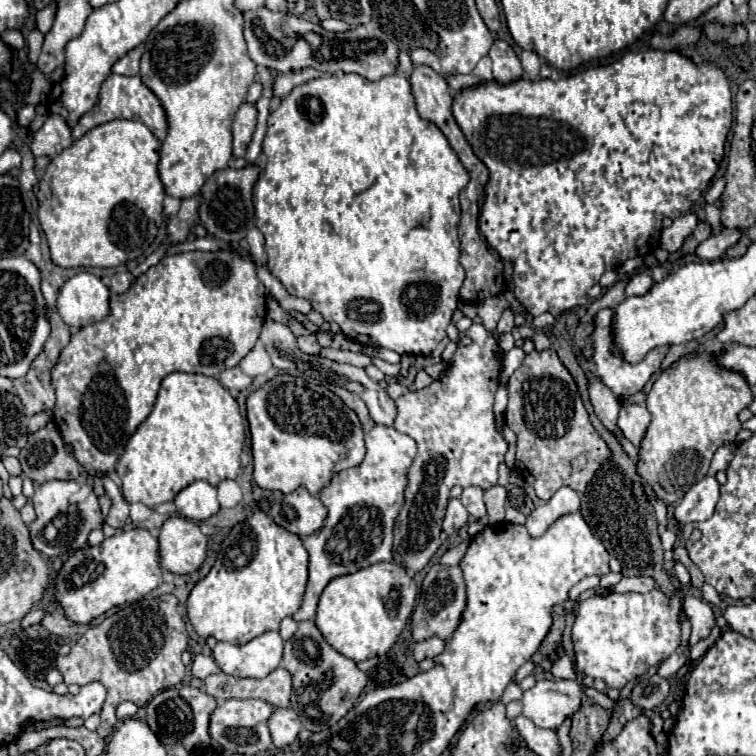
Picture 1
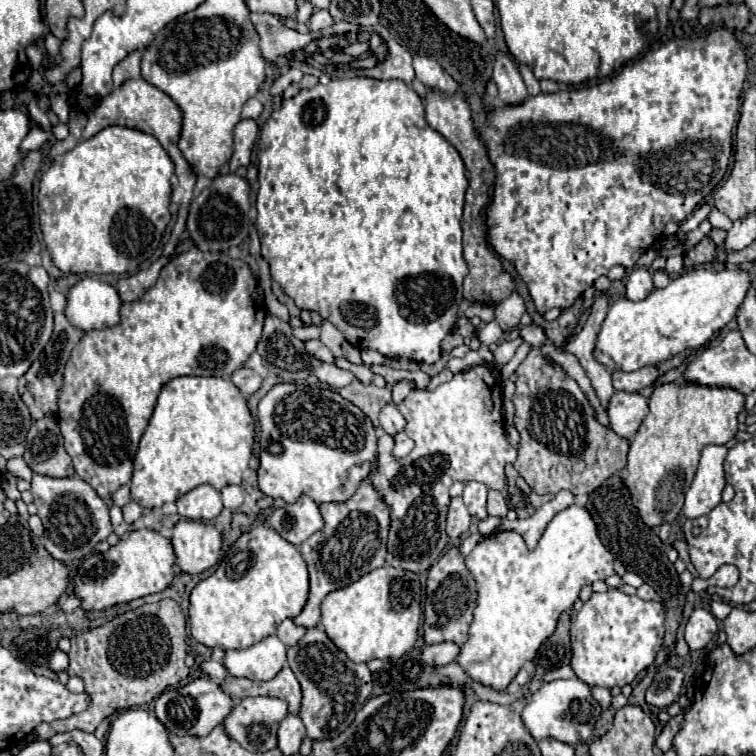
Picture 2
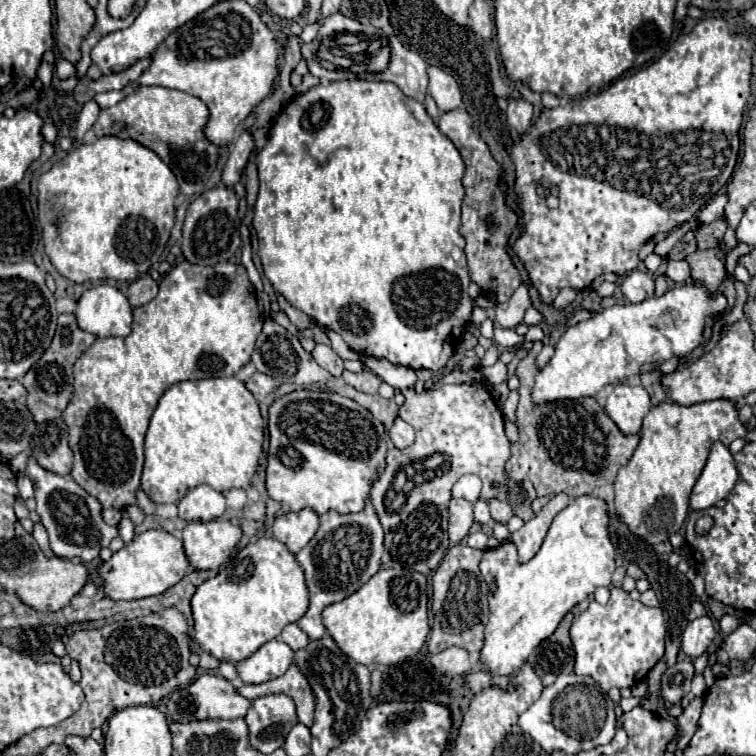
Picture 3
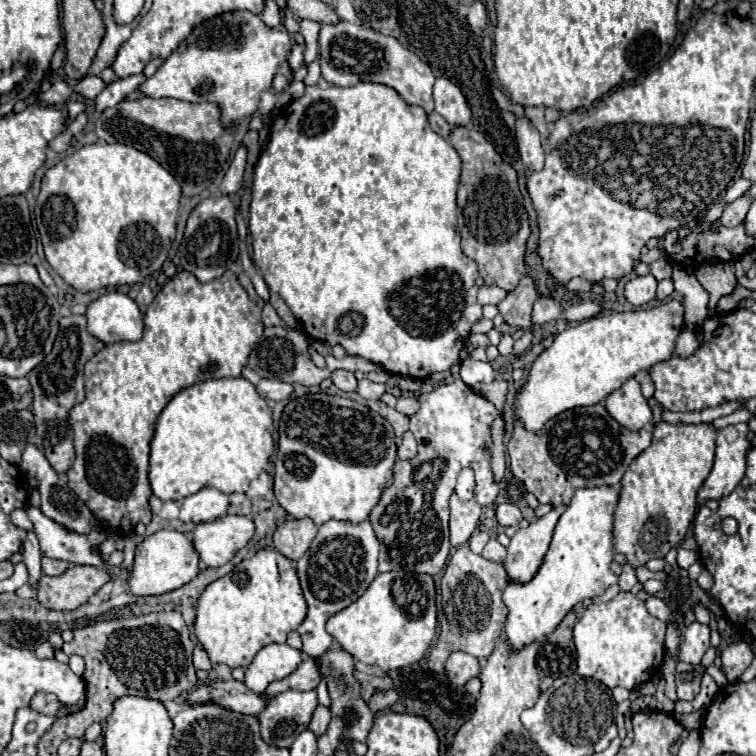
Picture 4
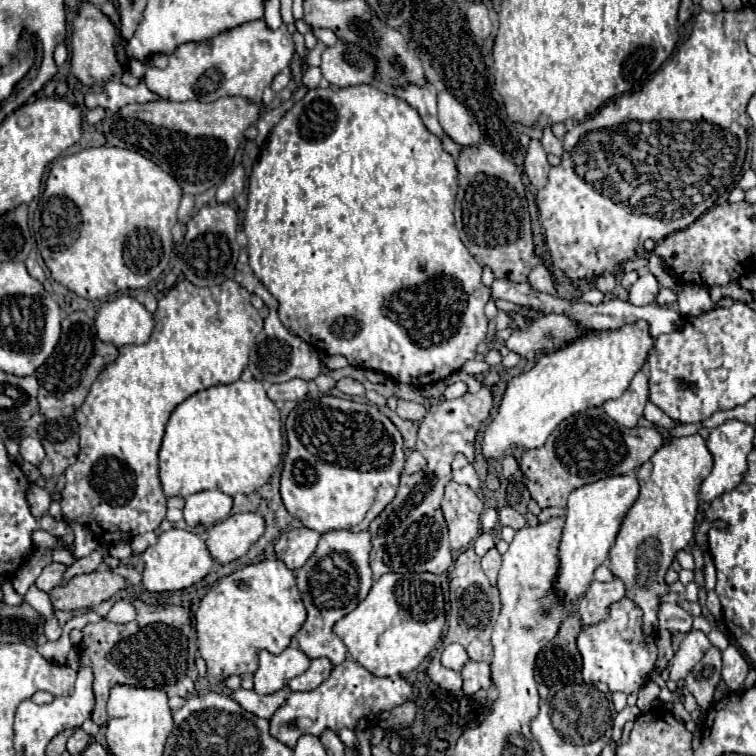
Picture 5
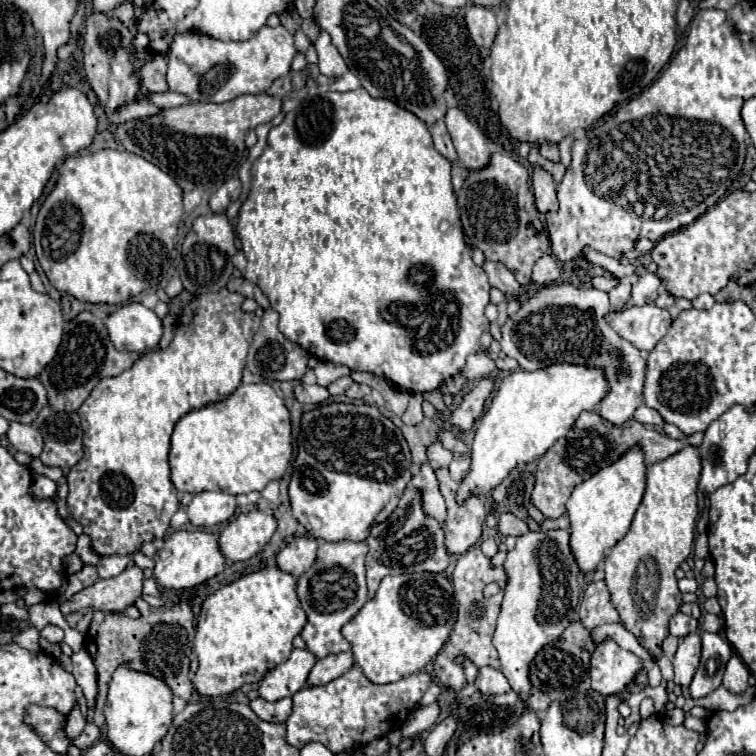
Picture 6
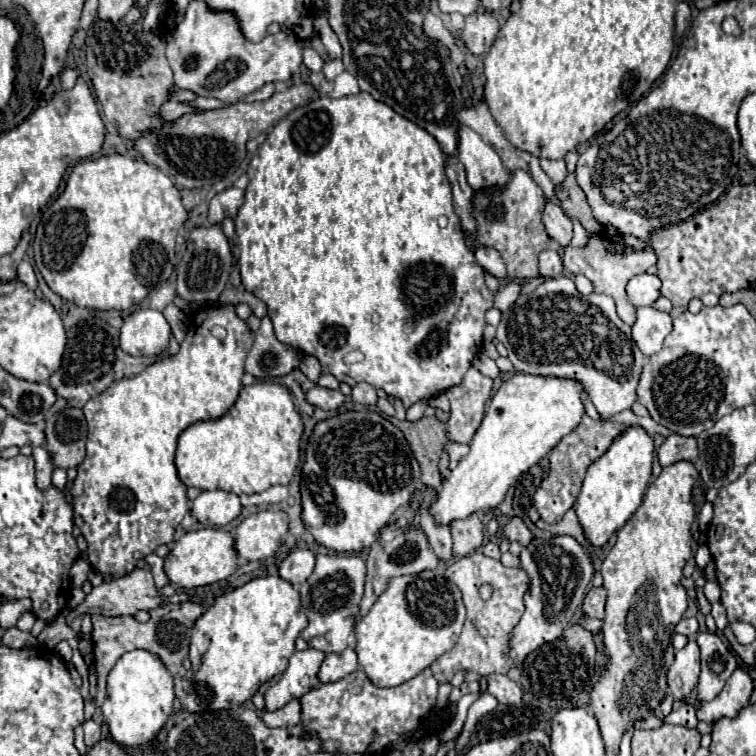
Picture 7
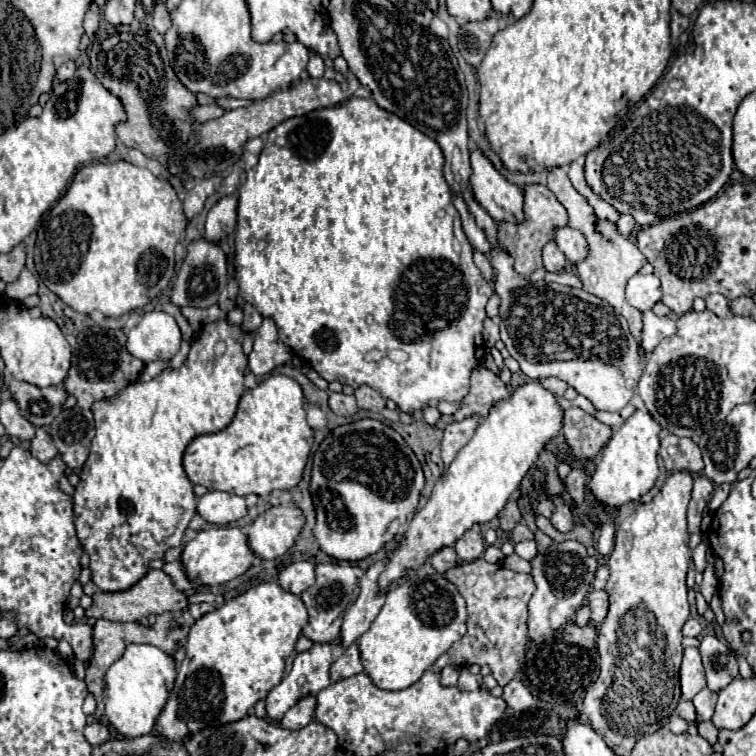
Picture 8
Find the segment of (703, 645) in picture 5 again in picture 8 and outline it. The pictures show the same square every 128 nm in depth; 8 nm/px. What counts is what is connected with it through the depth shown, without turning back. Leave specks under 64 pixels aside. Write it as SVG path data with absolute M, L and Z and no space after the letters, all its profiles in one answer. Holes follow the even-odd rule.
M684 648L684 658L680 666L682 698L692 700L692 696L700 692L704 686L706 686L706 676L704 676L704 666L698 648Z

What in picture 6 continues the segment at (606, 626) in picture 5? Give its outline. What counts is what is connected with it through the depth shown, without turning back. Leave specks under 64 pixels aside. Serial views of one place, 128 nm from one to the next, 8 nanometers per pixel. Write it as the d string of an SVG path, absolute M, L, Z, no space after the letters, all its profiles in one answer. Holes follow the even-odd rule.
M610 638L598 642L590 654L590 682L592 688L604 696L624 694L642 668L642 658L620 648Z

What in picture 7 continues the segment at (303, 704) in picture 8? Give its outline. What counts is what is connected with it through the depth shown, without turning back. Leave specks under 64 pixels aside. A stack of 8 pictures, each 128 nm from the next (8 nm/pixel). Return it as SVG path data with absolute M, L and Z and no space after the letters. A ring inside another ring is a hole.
M290 700L284 708L278 708L276 712L262 710L262 720L268 724L268 728L288 728L300 724L300 702Z

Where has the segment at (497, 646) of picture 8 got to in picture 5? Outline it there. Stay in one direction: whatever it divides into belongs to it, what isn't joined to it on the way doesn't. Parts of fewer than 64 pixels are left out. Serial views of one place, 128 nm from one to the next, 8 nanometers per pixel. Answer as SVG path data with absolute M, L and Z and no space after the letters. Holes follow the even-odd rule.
M472 548L460 552L460 556L456 558L454 562L454 568L450 572L450 612L448 612L448 632L442 640L442 648L452 644L452 642L458 642L466 648L470 660L480 660L480 662L486 662L490 664L492 662L492 644L490 644L490 634L492 634L492 624L496 622L498 618L498 612L500 612L500 596L498 596L498 588L494 588L488 580L486 580L486 574L482 572L480 568L480 558L476 556L476 552ZM440 648L436 650L436 654L432 656L432 660L430 660L430 666L428 666L428 676L432 678L432 682L436 682L438 686L442 686L442 688L446 688L446 690L460 690L462 688L462 678L460 678L460 674L458 672L452 672L452 670L448 670L448 668L444 668L442 664L440 664Z

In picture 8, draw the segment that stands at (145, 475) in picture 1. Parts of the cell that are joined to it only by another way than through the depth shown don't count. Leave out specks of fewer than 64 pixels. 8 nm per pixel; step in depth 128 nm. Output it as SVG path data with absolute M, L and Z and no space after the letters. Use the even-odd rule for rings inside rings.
M282 374L270 376L254 390L246 390L236 416L224 430L200 434L188 444L182 458L186 476L192 484L238 496L258 494L266 498L272 490L294 488L302 478L314 442L302 404L300 384Z

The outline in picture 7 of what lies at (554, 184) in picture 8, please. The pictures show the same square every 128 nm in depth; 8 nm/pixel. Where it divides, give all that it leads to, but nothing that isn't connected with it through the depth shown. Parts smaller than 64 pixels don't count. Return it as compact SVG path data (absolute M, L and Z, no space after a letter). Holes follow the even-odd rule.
M540 158L540 166L554 180L554 184L560 184L566 178L566 164L564 164L564 160ZM590 236L590 242L584 248L568 246L564 250L564 268L570 270L572 274L584 274L586 278L590 278L594 282L594 292L612 296L616 302L618 316L630 326L636 322L636 308L630 304L630 300L626 296L626 284L632 276L646 272L646 268L650 268L652 264L656 264L656 256L654 256L652 248L646 248L646 250L628 248L624 254L614 254L608 248L604 236Z

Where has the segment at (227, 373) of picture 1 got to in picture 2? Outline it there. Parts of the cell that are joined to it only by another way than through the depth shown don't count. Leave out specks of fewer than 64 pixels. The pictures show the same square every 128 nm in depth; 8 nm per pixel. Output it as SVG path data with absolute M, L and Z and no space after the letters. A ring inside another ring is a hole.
M238 368L238 370L230 376L230 382L232 382L244 396L250 396L250 394L254 394L254 392L260 388L262 378L260 378L256 372L252 372L250 368Z

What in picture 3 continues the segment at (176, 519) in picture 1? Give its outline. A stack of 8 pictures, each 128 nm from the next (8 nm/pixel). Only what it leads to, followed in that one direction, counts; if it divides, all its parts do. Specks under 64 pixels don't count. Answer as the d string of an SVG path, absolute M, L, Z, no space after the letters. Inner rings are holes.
M188 522L182 530L184 554L196 570L218 570L238 544L240 536L242 530L236 522Z

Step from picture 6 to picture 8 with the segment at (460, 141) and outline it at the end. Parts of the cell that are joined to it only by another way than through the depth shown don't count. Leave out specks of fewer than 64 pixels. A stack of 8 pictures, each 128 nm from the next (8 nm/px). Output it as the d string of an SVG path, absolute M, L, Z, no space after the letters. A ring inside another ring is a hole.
M474 148L470 154L470 188L476 202L494 218L506 222L520 222L522 214L522 192L516 184L510 184L494 164Z

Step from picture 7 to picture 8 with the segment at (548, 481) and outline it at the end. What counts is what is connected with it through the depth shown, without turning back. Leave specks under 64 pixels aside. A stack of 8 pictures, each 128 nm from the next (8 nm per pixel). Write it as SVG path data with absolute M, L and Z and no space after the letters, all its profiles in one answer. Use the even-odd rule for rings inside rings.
M568 408L564 412L562 432L566 438L568 456L572 456L572 460L578 462L594 460L612 436L610 426L602 424L600 420L596 420L580 408ZM548 496L552 502L554 502L554 512L552 512L552 518L550 518L550 522L554 524L554 528L556 530L560 530L560 532L568 532L568 530L572 530L572 526L574 526L574 518L572 518L572 512L570 512L570 506L568 506L568 502L564 500L564 496Z

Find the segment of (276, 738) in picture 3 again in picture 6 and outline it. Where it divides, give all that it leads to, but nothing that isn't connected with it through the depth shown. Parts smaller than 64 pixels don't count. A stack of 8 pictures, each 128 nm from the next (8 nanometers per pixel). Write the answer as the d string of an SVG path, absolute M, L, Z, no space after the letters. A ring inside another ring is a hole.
M354 664L336 680L324 686L306 686L292 696L292 714L284 722L286 740L296 748L302 748L306 742L322 742L334 754L342 750L352 752L356 746L366 746L368 742L386 736L392 728L400 728L396 724L402 724L418 706L430 684L432 680L426 672L404 676L390 684L374 684L364 676L362 668Z

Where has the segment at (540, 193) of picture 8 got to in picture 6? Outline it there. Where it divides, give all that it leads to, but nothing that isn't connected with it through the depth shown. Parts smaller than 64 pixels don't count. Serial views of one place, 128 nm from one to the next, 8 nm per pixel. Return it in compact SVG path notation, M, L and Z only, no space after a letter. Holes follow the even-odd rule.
M492 152L490 162L484 168L468 172L458 196L458 212L468 244L476 244L486 260L502 262L522 286L528 286L532 282L532 266L542 254L550 252L548 232L534 206L530 172L508 154Z

